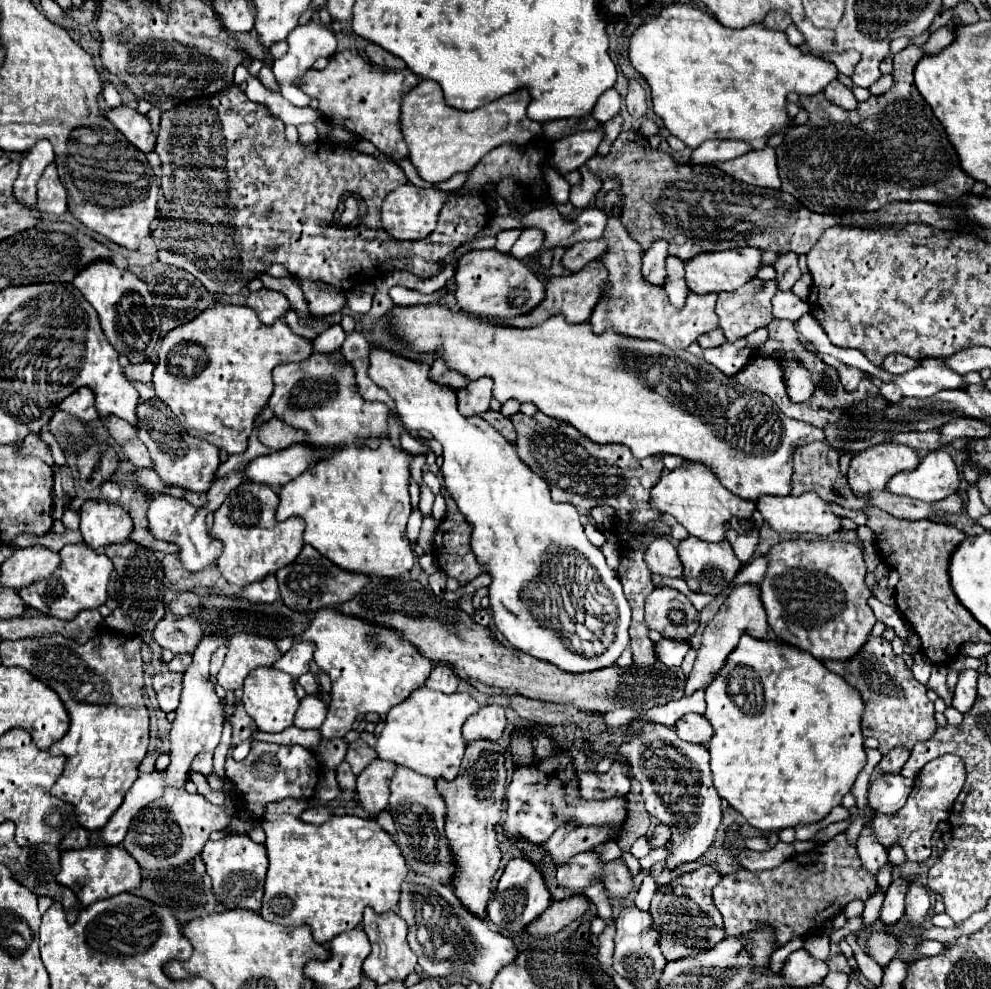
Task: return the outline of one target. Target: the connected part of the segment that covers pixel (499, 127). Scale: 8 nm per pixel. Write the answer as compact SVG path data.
M421 80L401 104L401 132L405 136L409 158L419 176L429 182L445 182L459 172L469 172L485 154L499 144L527 144L541 134L541 124L527 118L525 110L531 102L527 88L519 88L487 106L465 112L449 106L443 90L433 80Z

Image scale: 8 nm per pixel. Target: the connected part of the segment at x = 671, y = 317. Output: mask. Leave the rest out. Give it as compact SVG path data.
M613 220L611 226L605 228L603 236L607 236L607 250L603 256L599 256L601 264L605 264L609 276L605 280L605 286L609 294L603 294L597 306L591 312L591 318L587 320L595 334L603 334L607 330L613 330L623 336L641 338L641 340L655 340L669 348L685 350L689 344L693 344L701 334L711 332L719 326L717 314L715 314L715 302L717 292L711 294L695 294L689 290L687 302L683 308L675 308L663 286L655 286L647 282L641 274L641 244L635 242L627 230L621 226L619 220Z

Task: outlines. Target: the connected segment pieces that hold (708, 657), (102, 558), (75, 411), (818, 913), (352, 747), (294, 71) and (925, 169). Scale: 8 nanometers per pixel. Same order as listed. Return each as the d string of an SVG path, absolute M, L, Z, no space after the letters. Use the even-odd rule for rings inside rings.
M747 582L747 584L741 584L741 586L733 588L731 594L721 604L717 616L705 628L701 648L697 650L695 666L693 666L693 670L687 678L685 694L693 694L695 690L705 688L705 684L709 684L709 680L713 680L715 672L719 672L719 668L723 666L727 654L737 646L741 632L753 632L755 636L761 636L761 638L765 638L767 632L769 632L767 612L765 612L765 606L761 602L761 586L755 584L755 582Z
M85 542L65 544L59 550L59 556L61 556L61 566L49 578L21 590L21 598L29 606L35 606L41 614L55 616L61 620L71 620L81 610L95 610L101 604L105 604L107 582L113 572L113 562L105 554L89 548Z
M83 386L79 390L75 390L71 396L67 396L61 404L59 404L61 410L85 420L85 422L91 422L91 420L97 420L99 414L97 414L97 408L95 408L95 394L91 388Z
M841 832L807 854L795 854L777 868L725 874L721 884L713 888L713 902L723 914L727 936L741 936L759 924L769 924L777 932L777 946L783 946L793 936L819 934L821 926L839 914L853 898L867 900L875 888L875 878L861 866L855 846L851 846Z
M355 740L349 744L349 752L345 756L345 760L349 762L353 774L361 774L365 770L365 766L377 758L377 754L373 752L373 748L369 748L363 740Z
M309 22L305 26L297 26L287 36L287 44L289 44L287 54L283 58L279 58L279 60L273 62L273 74L275 74L275 80L277 80L277 84L281 88L281 96L283 98L287 98L295 106L307 106L311 98L301 90L301 84L299 82L309 72L309 68L315 64L317 58L321 58L321 56L333 56L335 54L337 40L335 40L333 32L327 30L325 26L315 24L315 22Z
M949 22L947 26L939 28L935 34L929 36L929 40L921 46L917 44L909 44L907 48L903 48L899 54L893 56L893 78L895 78L895 84L889 92L881 94L881 96L871 96L867 102L861 102L857 110L845 110L845 108L839 108L835 106L833 102L829 102L823 94L815 94L815 96L803 96L801 98L801 104L803 108L809 112L809 122L803 124L803 126L795 126L793 130L789 130L789 134L785 136L785 142L781 148L777 148L777 168L779 168L779 176L781 176L781 190L797 196L797 200L801 200L801 204L805 204L805 208L813 208L813 212L825 212L825 214L855 214L855 212L875 212L879 208L883 208L885 204L893 204L893 202L917 202L917 200L925 200L925 202L937 202L937 200L945 200L945 196L963 196L965 192L969 192L975 184L975 180L963 172L961 164L959 164L959 156L953 148L953 144L949 142L941 122L935 118L931 106L923 100L923 96L919 94L915 82L913 82L913 66L917 64L917 58L925 56L925 54L937 54L941 52L947 44L953 42L953 26L955 22Z

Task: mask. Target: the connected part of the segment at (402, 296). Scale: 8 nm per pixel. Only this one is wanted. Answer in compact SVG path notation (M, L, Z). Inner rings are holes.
M394 286L389 290L389 295L396 305L413 305L417 303L436 302L441 297L446 296L448 292L449 289L446 286L429 295L405 287Z

